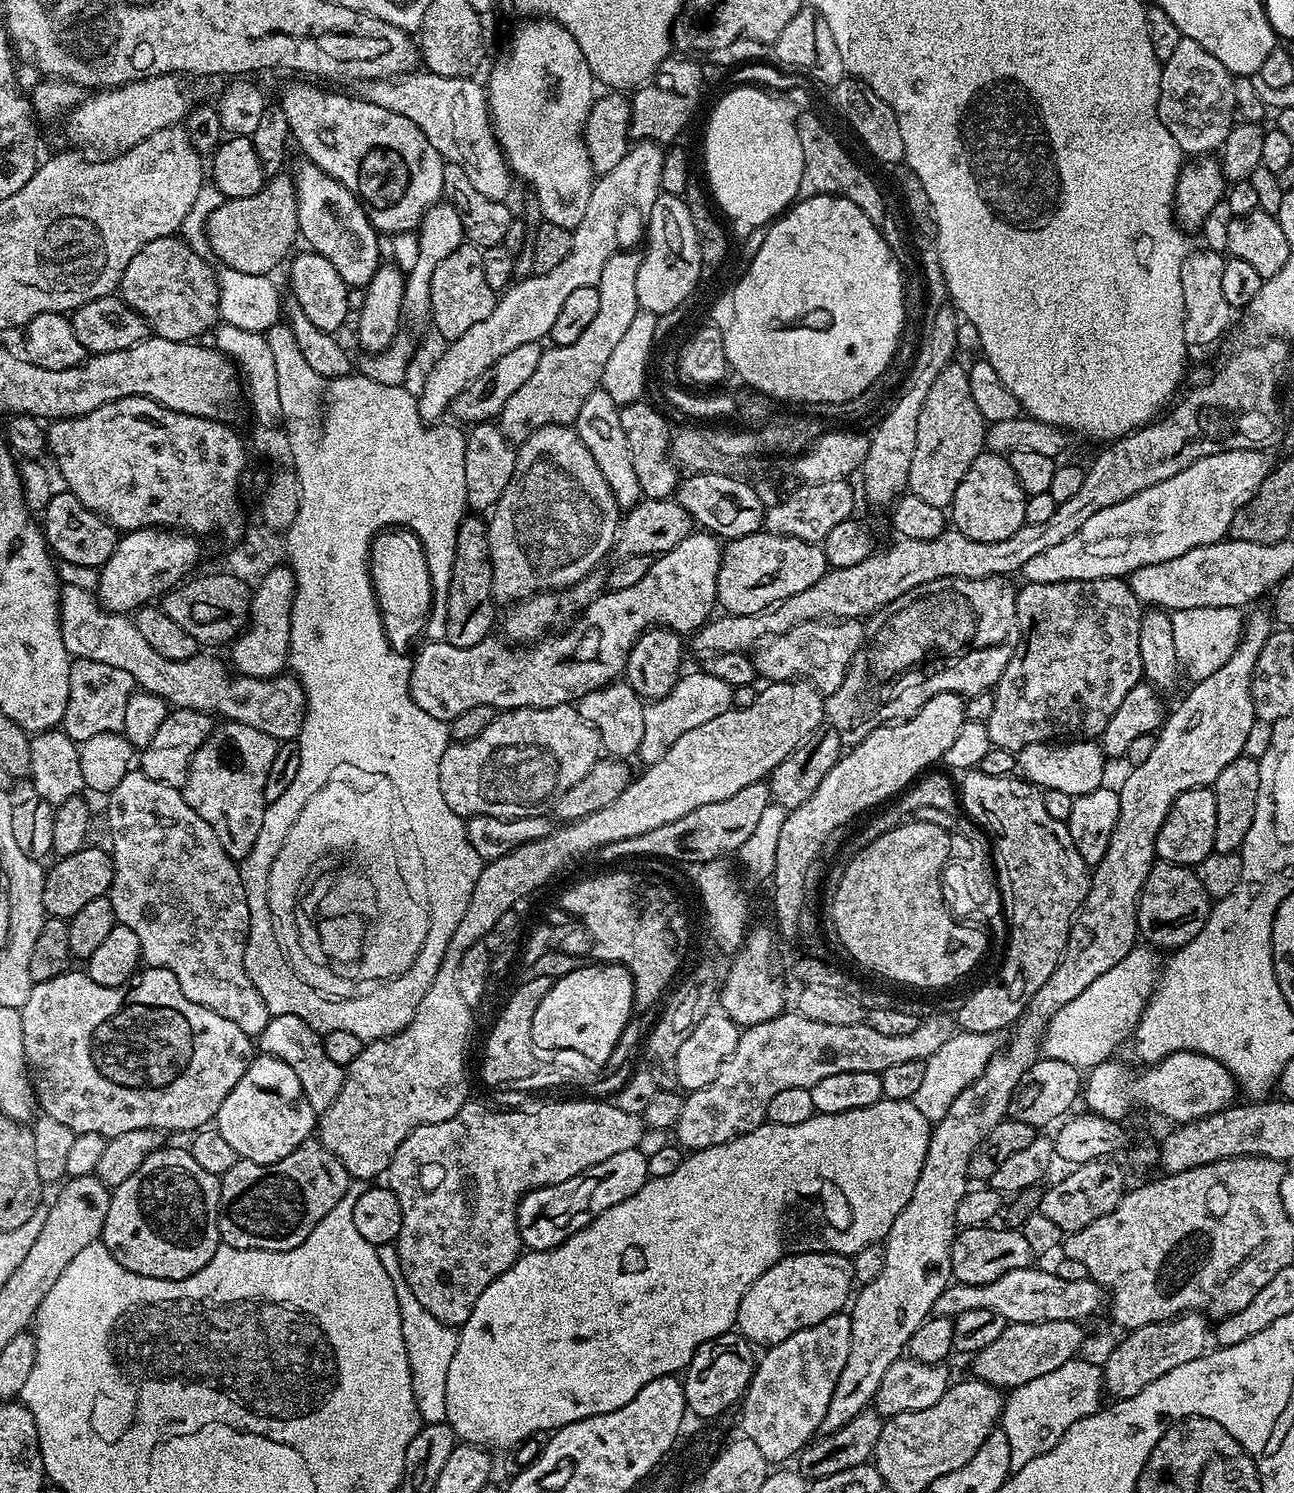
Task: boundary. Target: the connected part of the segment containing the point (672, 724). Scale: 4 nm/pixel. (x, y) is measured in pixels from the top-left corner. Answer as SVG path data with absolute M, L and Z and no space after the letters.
M707 671L683 673L677 680L675 690L670 695L649 701L643 710L642 741L639 743L637 757L645 765L660 761L670 748L689 730L710 722L713 718L729 711L733 705L733 689L728 683Z

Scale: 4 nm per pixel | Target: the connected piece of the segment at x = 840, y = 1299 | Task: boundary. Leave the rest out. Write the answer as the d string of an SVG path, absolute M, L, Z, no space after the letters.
M803 1252L787 1256L774 1262L774 1266L770 1266L770 1270L746 1290L742 1306L738 1306L735 1327L739 1335L753 1345L771 1346L790 1338L790 1334L798 1334L798 1330L806 1330L806 1326L818 1326L822 1318L830 1318L830 1314L841 1311L853 1292L849 1257L833 1252Z

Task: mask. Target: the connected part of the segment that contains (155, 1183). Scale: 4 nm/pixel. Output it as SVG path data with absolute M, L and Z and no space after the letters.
M183 1147L159 1148L111 1194L100 1240L126 1270L146 1278L190 1278L220 1249L219 1179L206 1174Z

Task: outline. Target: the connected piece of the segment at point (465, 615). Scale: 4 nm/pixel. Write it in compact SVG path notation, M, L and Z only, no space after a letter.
M468 514L458 526L458 542L454 550L454 566L446 598L443 639L450 646L478 646L478 642L493 635L492 623L495 620L497 623L498 620L495 607L497 608L492 594L492 563L488 553L488 525L479 515Z

